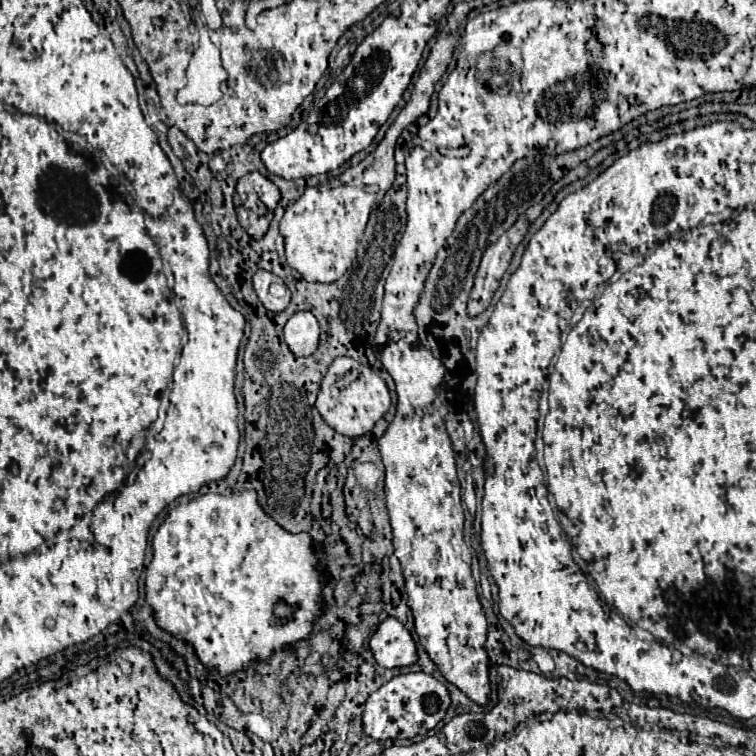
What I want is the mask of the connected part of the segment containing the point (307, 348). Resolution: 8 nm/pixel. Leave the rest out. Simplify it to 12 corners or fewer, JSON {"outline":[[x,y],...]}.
{"outline":[[296,312],[284,326],[294,356],[318,348],[320,326],[312,312]]}

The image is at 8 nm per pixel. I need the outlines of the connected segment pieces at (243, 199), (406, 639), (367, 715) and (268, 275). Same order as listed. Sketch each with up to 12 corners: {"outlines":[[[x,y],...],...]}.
{"outlines":[[[260,172],[238,180],[240,226],[260,240],[280,190]],[[396,618],[370,638],[378,666],[412,666],[414,638]],[[424,672],[398,674],[368,696],[374,740],[426,734],[450,706]],[[272,272],[254,274],[254,290],[272,312],[290,304],[288,286]]]}

